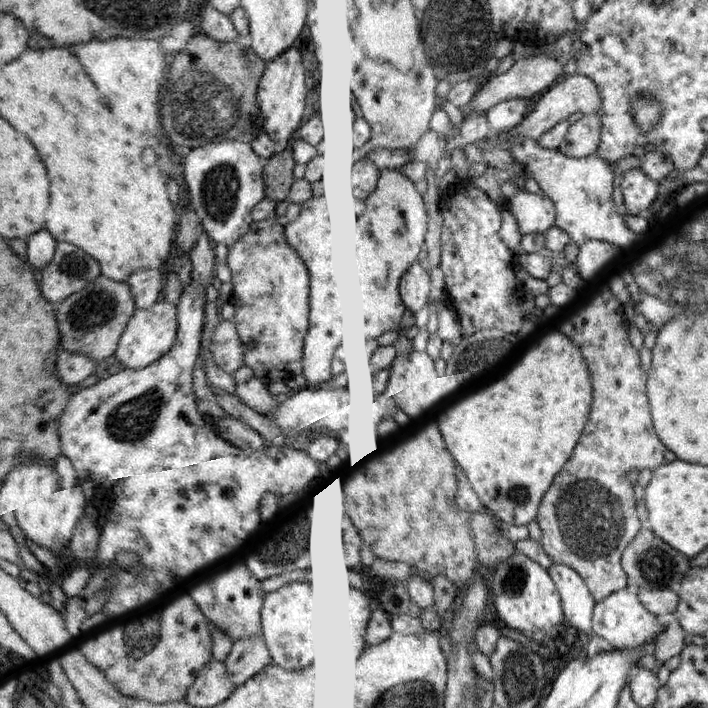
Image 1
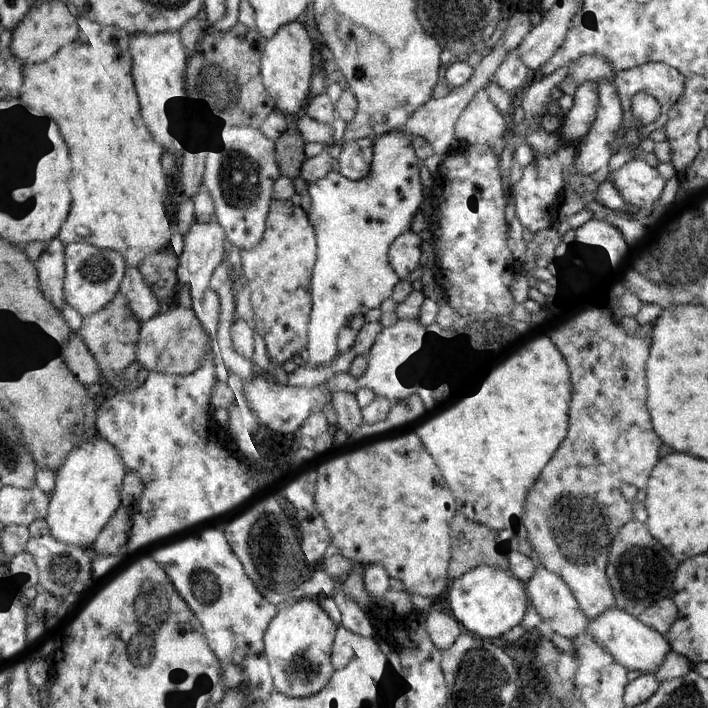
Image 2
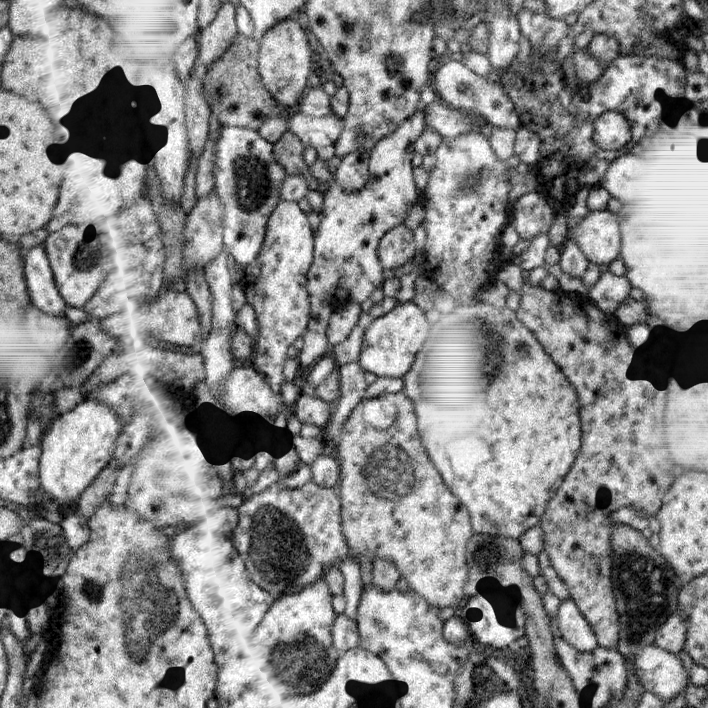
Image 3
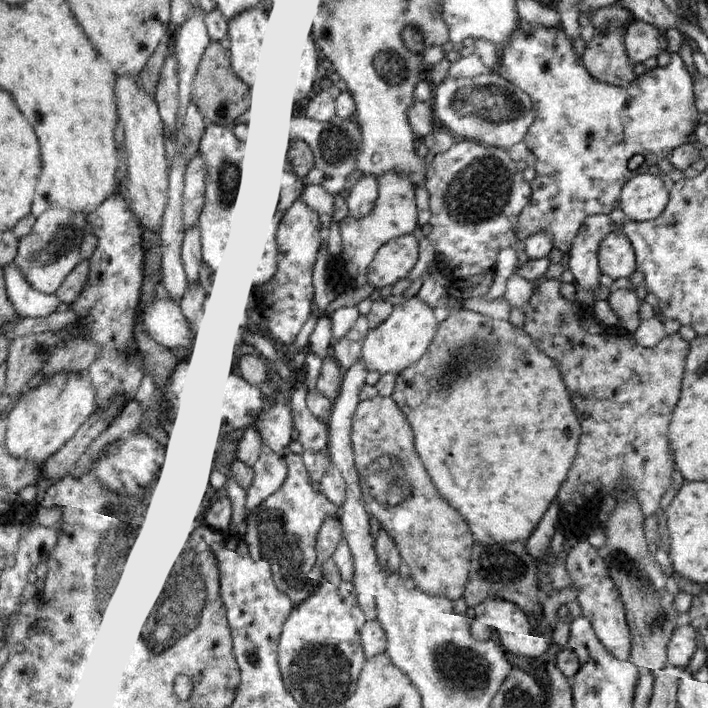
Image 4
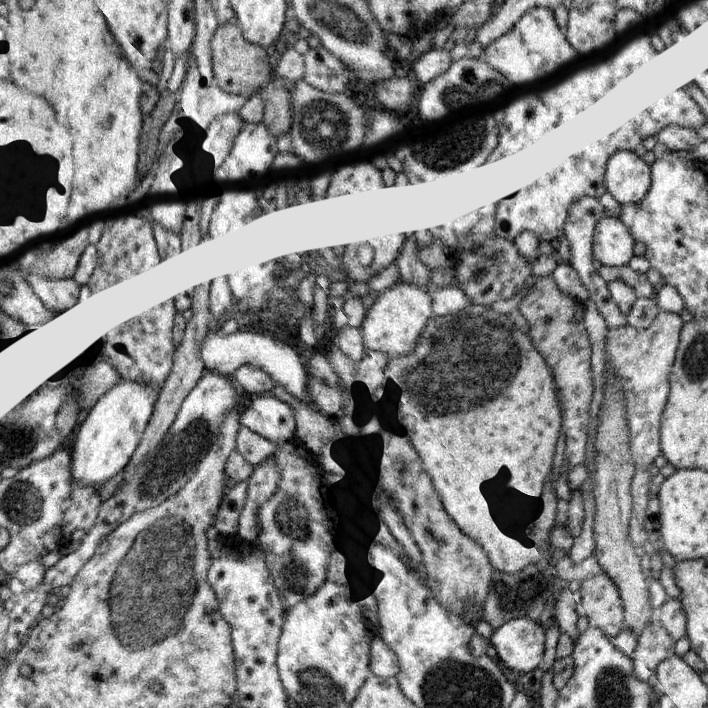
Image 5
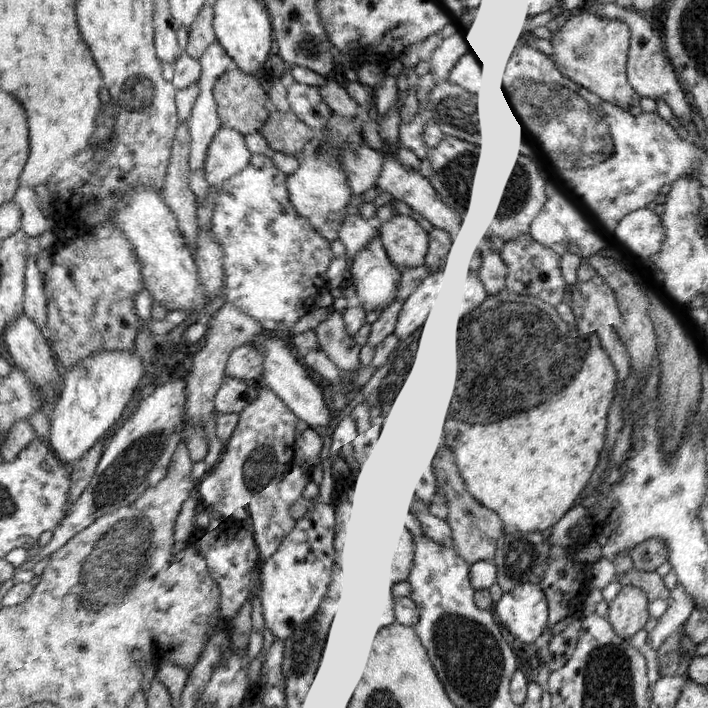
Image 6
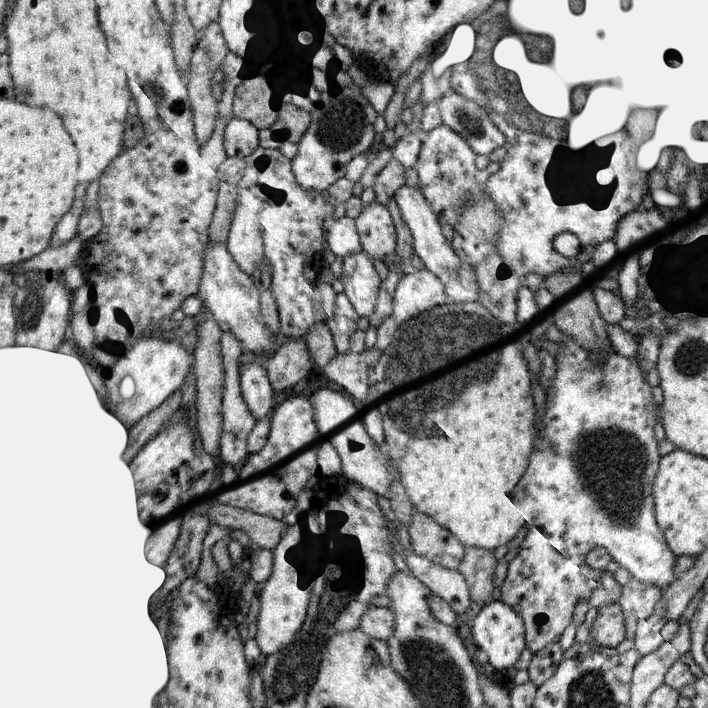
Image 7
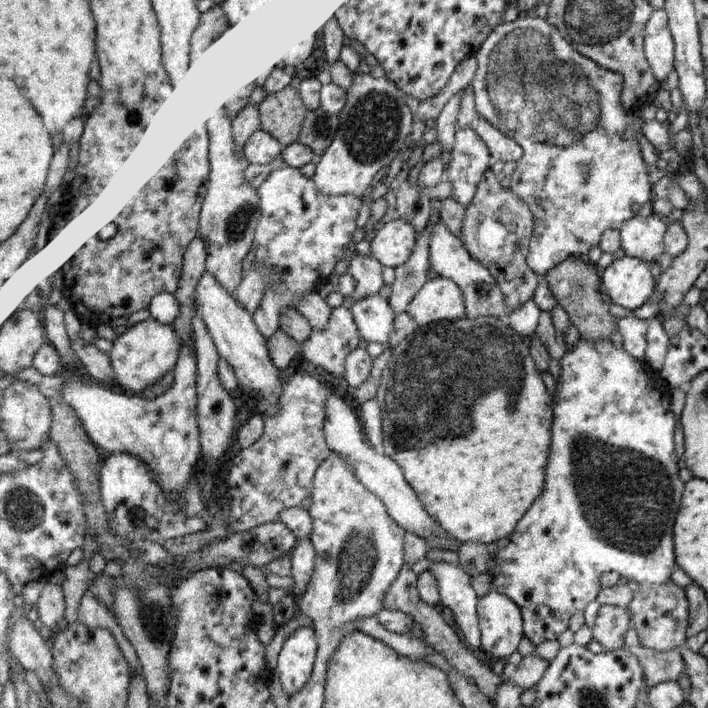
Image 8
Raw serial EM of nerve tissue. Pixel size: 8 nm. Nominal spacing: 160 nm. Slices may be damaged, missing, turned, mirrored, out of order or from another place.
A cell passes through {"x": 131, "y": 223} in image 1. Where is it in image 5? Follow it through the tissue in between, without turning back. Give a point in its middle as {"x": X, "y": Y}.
{"x": 94, "y": 88}

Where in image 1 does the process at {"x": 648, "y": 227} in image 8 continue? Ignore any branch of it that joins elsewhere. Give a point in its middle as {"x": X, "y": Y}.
{"x": 639, "y": 189}

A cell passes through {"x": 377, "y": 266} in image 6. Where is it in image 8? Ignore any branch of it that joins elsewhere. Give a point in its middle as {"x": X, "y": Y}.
{"x": 375, "y": 318}

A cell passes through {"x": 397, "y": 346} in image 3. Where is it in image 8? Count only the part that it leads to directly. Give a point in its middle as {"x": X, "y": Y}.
{"x": 438, "y": 301}

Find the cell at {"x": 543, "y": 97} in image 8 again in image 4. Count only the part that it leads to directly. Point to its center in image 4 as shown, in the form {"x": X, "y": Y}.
{"x": 585, "y": 131}

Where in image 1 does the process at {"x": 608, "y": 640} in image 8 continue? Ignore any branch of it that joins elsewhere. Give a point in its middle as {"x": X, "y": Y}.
{"x": 591, "y": 513}

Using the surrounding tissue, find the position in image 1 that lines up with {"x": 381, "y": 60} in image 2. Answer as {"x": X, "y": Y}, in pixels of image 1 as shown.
{"x": 383, "y": 85}

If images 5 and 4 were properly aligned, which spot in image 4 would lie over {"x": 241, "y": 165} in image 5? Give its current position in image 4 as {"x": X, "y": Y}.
{"x": 233, "y": 179}

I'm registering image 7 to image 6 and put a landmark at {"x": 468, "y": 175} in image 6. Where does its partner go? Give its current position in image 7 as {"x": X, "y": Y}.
{"x": 452, "y": 178}

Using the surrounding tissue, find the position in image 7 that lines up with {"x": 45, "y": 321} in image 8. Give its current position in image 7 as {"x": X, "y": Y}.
{"x": 50, "y": 326}

